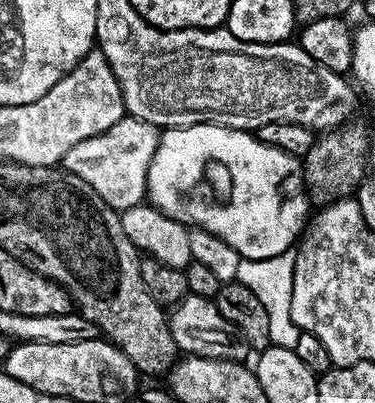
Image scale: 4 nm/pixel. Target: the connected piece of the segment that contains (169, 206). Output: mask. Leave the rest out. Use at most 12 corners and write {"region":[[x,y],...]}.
{"region":[[218,123],[168,127],[151,207],[285,256],[312,215],[302,159]]}

